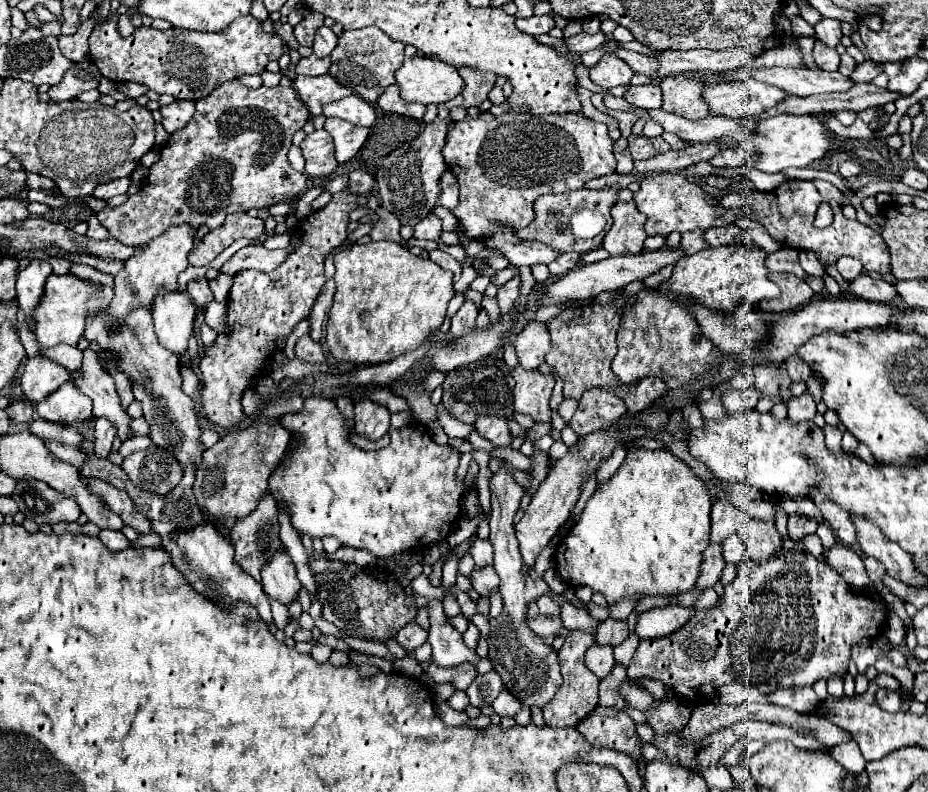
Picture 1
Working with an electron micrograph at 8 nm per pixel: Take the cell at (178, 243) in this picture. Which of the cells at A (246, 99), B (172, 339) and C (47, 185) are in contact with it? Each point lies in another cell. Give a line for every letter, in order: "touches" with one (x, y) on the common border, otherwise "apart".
A: touches (171, 226)
B: touches (158, 294)
C: apart

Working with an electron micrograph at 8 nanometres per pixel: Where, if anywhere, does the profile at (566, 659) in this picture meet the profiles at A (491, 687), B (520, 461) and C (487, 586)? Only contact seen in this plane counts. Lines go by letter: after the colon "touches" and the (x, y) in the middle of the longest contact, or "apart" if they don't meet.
A: apart
B: apart
C: apart

